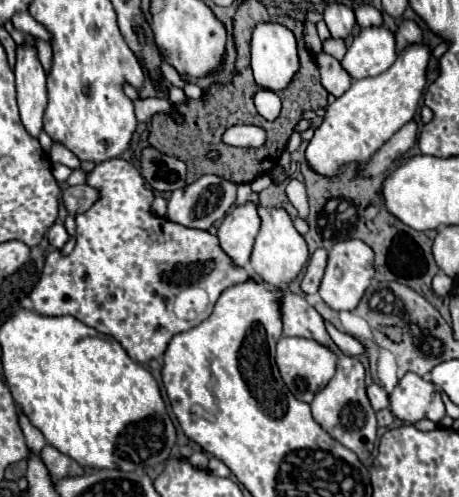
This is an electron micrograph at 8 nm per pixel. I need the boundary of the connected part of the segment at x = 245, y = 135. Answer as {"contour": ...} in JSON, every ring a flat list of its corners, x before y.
{"contour":[[231,126,223,134,223,142,231,146,249,146,259,148,265,142,265,130,259,126]]}

